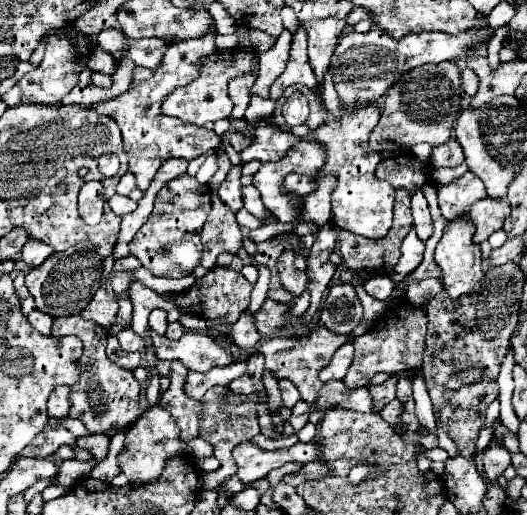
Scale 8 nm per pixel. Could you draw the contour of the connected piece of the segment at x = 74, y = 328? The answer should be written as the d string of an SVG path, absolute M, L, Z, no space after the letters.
M79 315L73 317L57 317L53 321L53 335L75 335L83 341L83 357L81 357L81 381L71 387L71 411L69 417L83 421L89 433L99 435L113 435L115 431L127 429L135 423L143 409L139 405L139 381L133 377L131 371L117 367L105 355L107 345L107 329L101 325L93 325L93 321L85 321Z

